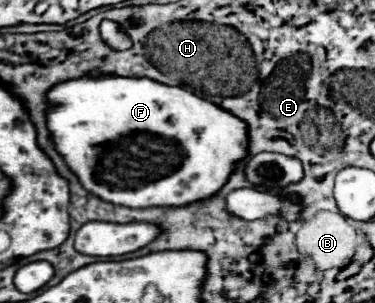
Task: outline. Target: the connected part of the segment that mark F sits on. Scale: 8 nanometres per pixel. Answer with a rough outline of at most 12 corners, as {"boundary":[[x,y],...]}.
{"boundary":[[84,74],[46,92],[90,194],[186,206],[226,184],[240,118],[180,86]]}

